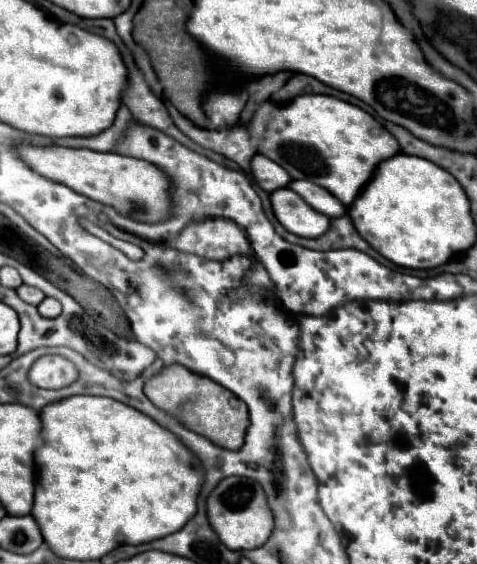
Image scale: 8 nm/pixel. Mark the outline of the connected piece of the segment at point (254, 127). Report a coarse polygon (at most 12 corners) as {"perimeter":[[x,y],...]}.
{"perimeter":[[335,96],[265,102],[259,154],[345,206],[401,152]]}

